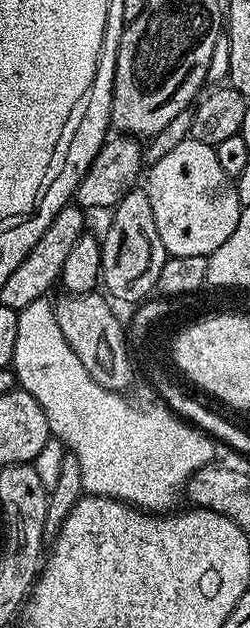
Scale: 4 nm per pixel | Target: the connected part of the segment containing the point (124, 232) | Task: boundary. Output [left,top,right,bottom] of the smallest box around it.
[100,188,168,304]

